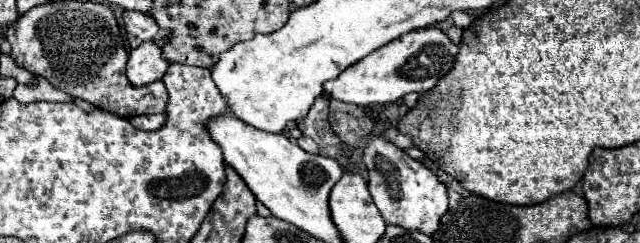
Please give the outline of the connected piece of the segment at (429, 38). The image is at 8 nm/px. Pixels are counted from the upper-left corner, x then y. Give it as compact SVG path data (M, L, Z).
M439 27L415 29L413 33L407 33L405 37L391 41L389 45L385 45L385 47L369 53L361 61L353 63L337 79L327 81L323 85L325 95L345 101L345 103L355 103L361 107L395 103L411 91L425 93L431 87L435 87L437 81L441 77L445 77L451 71L451 67L455 65L457 53L459 53L459 45L453 43L443 29L439 29Z

